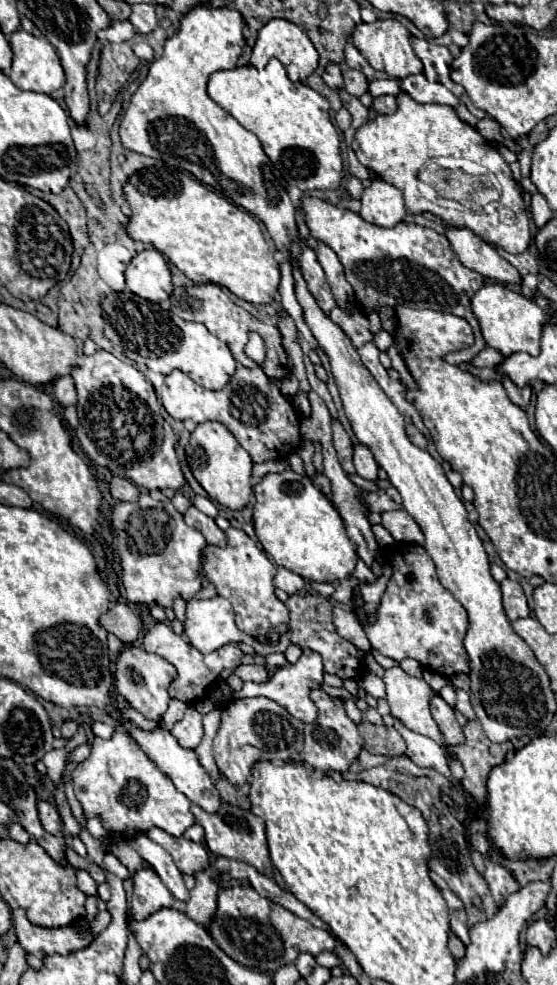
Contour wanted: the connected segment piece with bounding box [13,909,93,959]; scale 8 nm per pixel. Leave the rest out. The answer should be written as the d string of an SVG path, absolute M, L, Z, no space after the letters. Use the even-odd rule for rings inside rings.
M25 909L13 911L13 925L21 947L39 959L53 953L67 955L67 953L85 949L93 941L91 934L82 932L76 926L45 929L45 927L33 925L25 917Z

